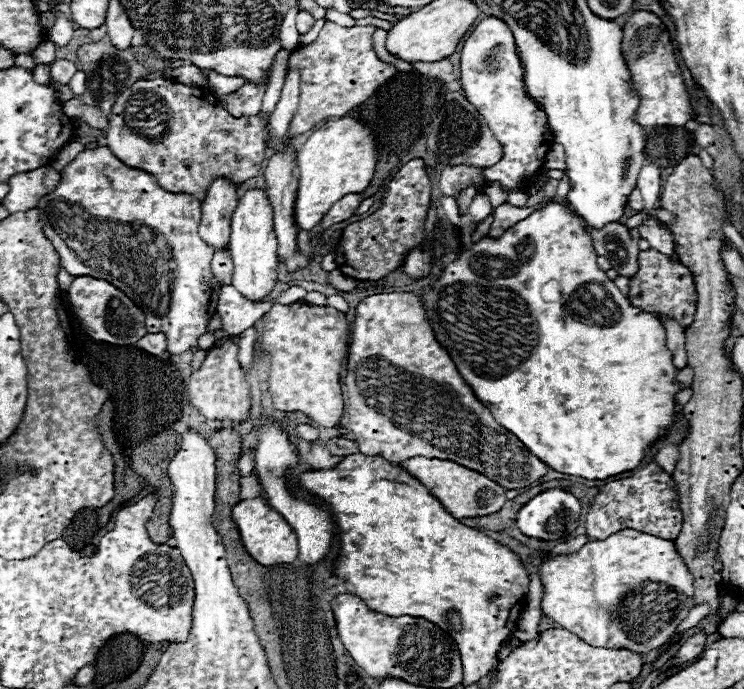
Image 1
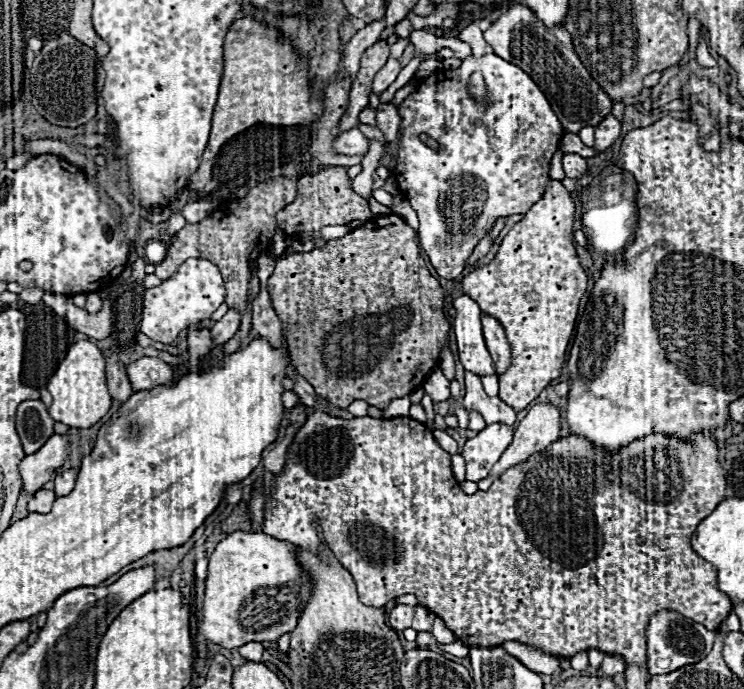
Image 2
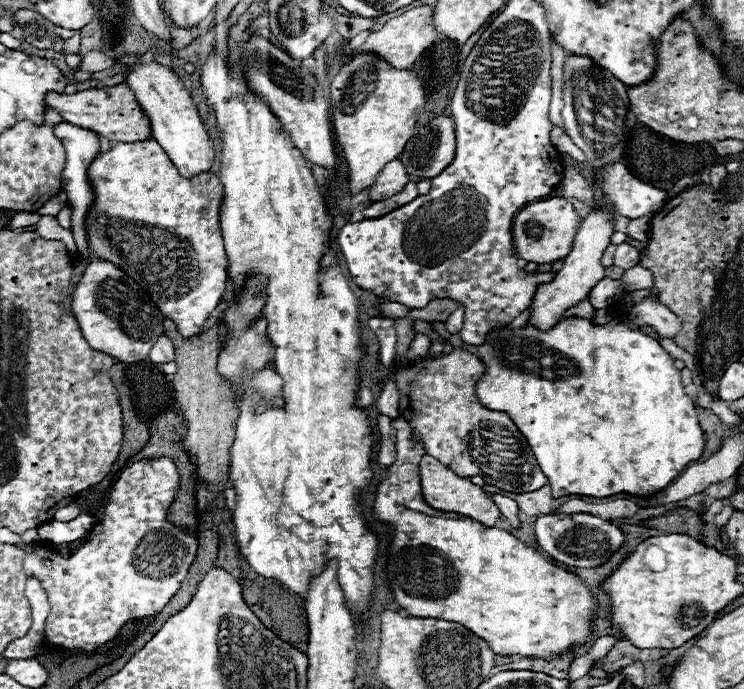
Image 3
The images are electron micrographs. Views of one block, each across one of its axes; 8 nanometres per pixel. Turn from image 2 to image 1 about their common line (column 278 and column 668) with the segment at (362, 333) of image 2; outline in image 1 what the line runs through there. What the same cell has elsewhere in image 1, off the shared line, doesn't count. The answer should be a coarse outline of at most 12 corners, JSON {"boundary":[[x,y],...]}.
{"boundary":[[638,256],[628,298],[686,330],[698,292],[684,264]]}

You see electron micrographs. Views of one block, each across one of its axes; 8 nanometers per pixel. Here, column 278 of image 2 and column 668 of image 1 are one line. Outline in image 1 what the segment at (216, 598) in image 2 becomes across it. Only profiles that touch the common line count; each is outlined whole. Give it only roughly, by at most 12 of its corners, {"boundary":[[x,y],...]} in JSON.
{"boundary":[[630,528],[532,556],[544,616],[636,654],[676,632],[694,578]]}

